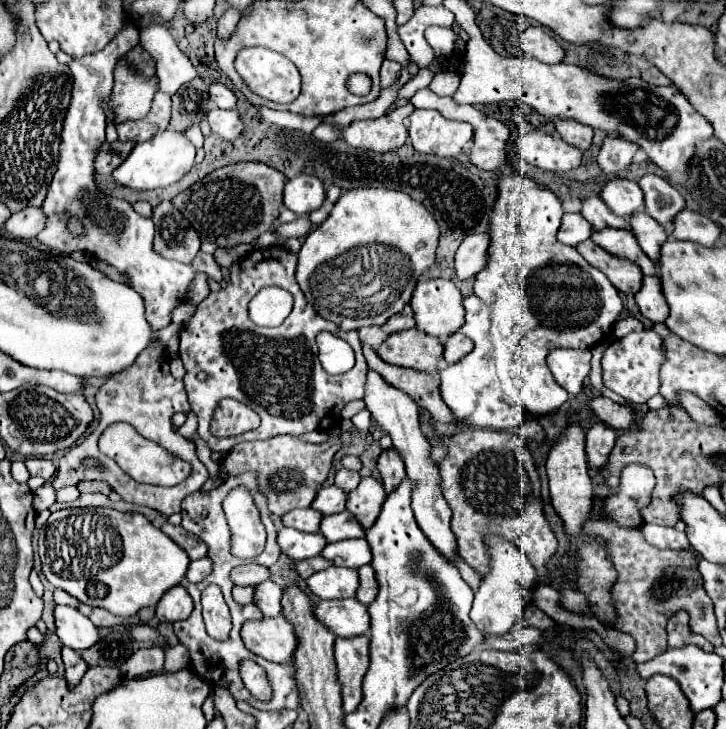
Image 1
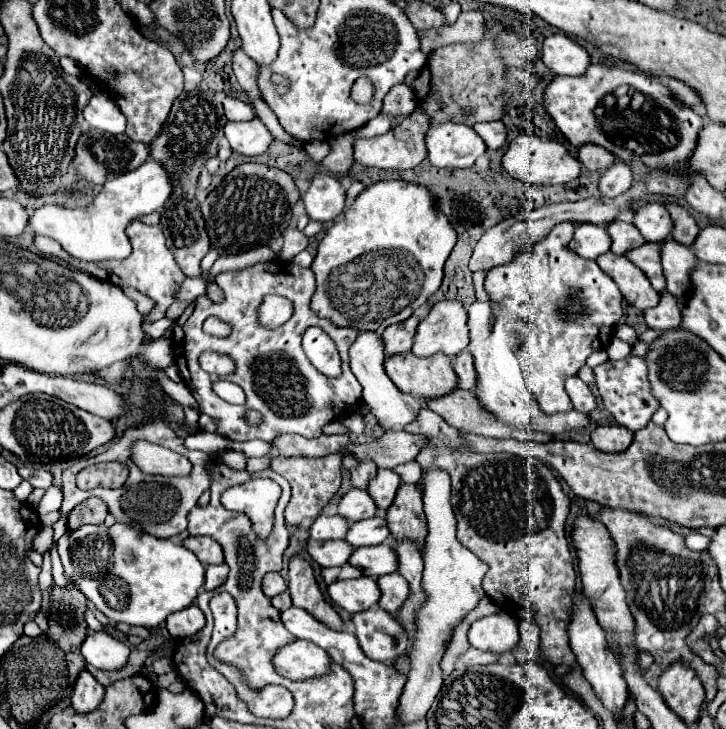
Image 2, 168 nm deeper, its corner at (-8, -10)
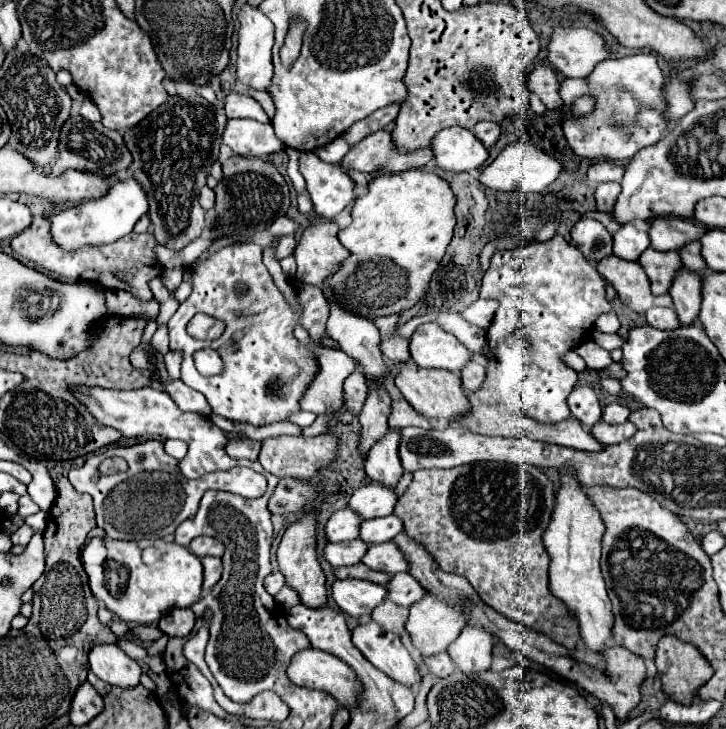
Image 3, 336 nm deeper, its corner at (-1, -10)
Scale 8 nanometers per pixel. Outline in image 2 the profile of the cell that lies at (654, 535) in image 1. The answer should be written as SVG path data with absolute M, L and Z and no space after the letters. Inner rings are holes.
M690 532L690 534L684 536L684 544L688 548L692 548L692 550L706 550L708 548L708 540L710 538L706 538L702 534L696 534L696 532Z

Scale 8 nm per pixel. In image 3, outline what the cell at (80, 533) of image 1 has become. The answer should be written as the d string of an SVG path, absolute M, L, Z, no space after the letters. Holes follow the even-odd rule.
M93 538L81 550L81 562L89 576L93 596L117 614L123 622L153 624L159 620L159 628L167 636L189 636L195 626L195 614L189 610L201 598L203 586L203 564L189 548L179 544L167 544L165 540L103 540ZM177 608L177 610L173 610Z

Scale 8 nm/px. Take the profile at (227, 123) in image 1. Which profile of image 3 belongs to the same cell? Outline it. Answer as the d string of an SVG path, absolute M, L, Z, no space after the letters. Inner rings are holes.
M249 118L227 120L223 142L239 156L265 156L283 148L271 124L261 124Z

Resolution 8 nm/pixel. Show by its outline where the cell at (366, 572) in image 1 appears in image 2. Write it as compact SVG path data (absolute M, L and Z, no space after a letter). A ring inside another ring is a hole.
M396 572L380 576L378 588L382 594L378 600L378 606L390 614L396 614L396 610L404 604L404 600L408 598L408 592L410 592L408 582L402 576L398 576Z

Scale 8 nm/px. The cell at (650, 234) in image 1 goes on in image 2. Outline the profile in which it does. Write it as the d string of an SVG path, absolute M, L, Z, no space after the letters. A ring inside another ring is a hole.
M664 240L660 244L662 268L666 276L666 290L676 298L684 298L690 288L690 270L696 264L696 256L684 244L676 240Z

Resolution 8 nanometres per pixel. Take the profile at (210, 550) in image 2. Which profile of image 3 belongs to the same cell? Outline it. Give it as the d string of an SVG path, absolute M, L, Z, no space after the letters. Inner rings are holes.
M199 536L191 542L189 550L203 558L203 556L221 556L221 552L225 552L225 546L217 540L217 538L211 538L211 536Z

